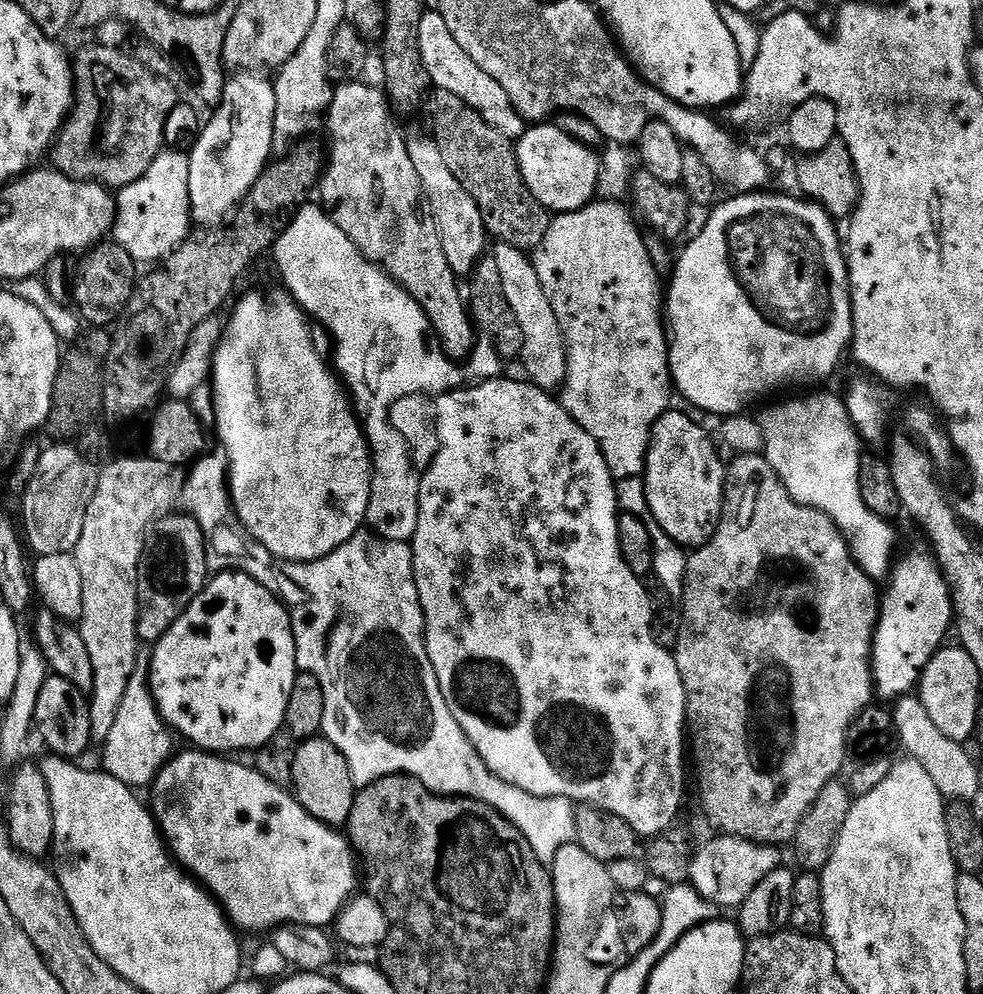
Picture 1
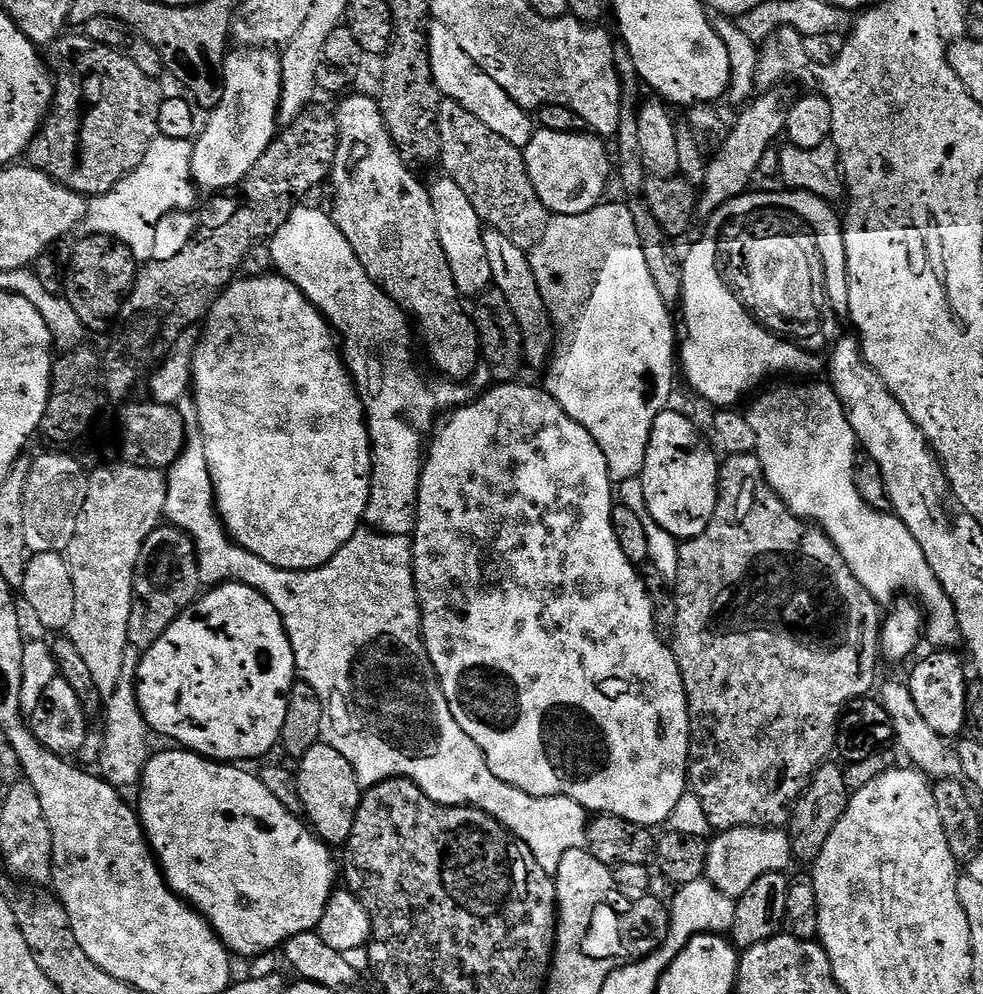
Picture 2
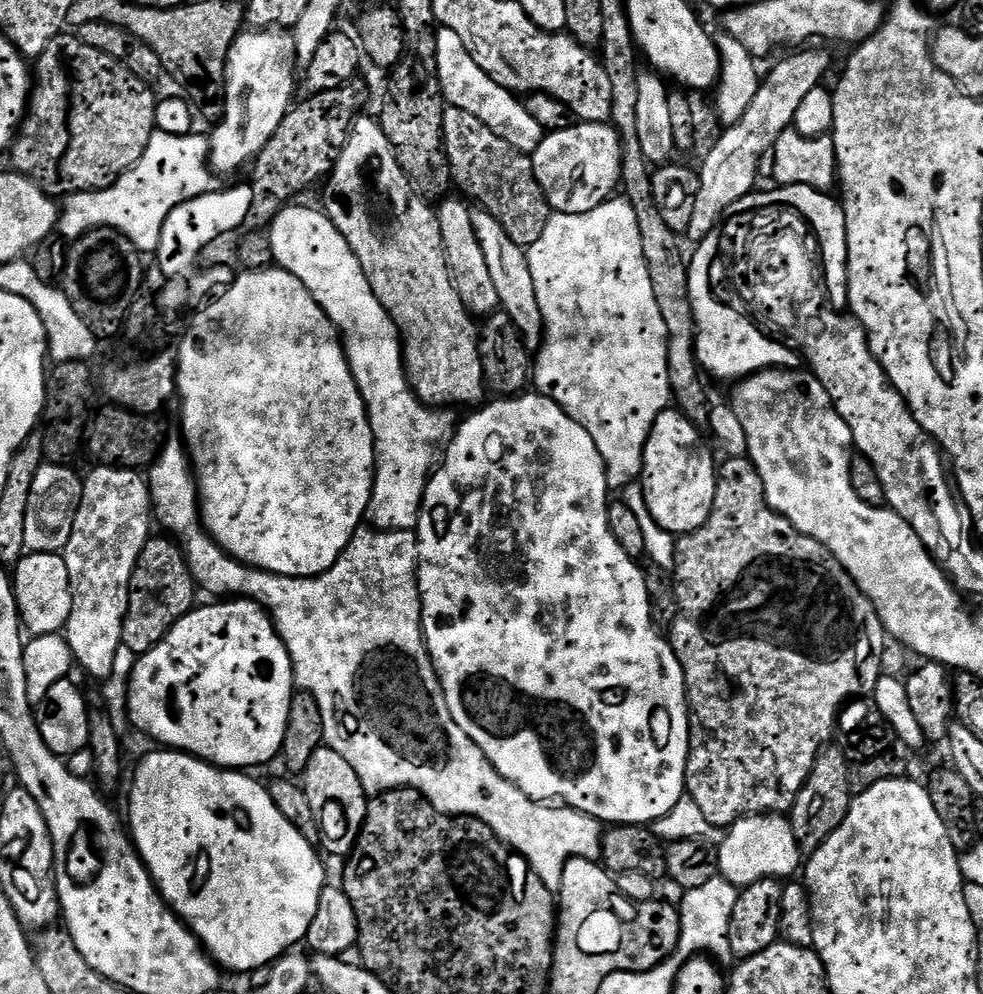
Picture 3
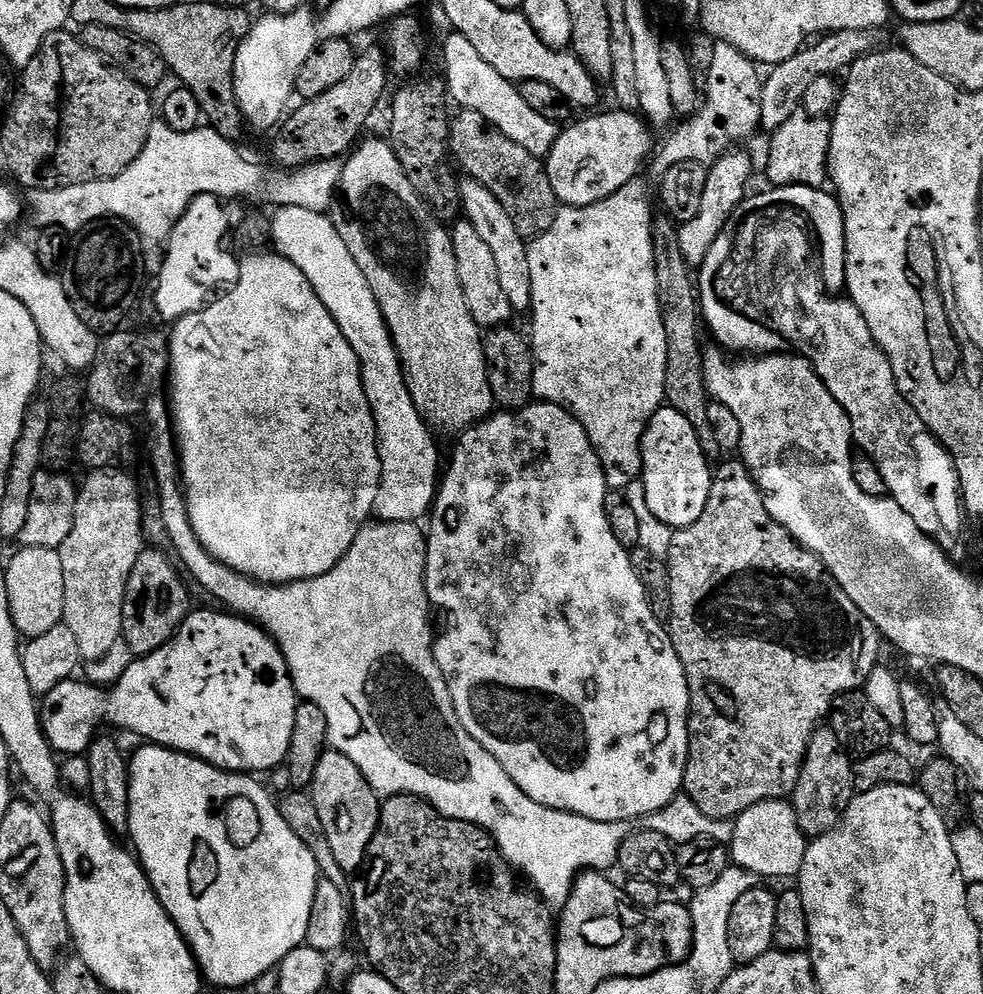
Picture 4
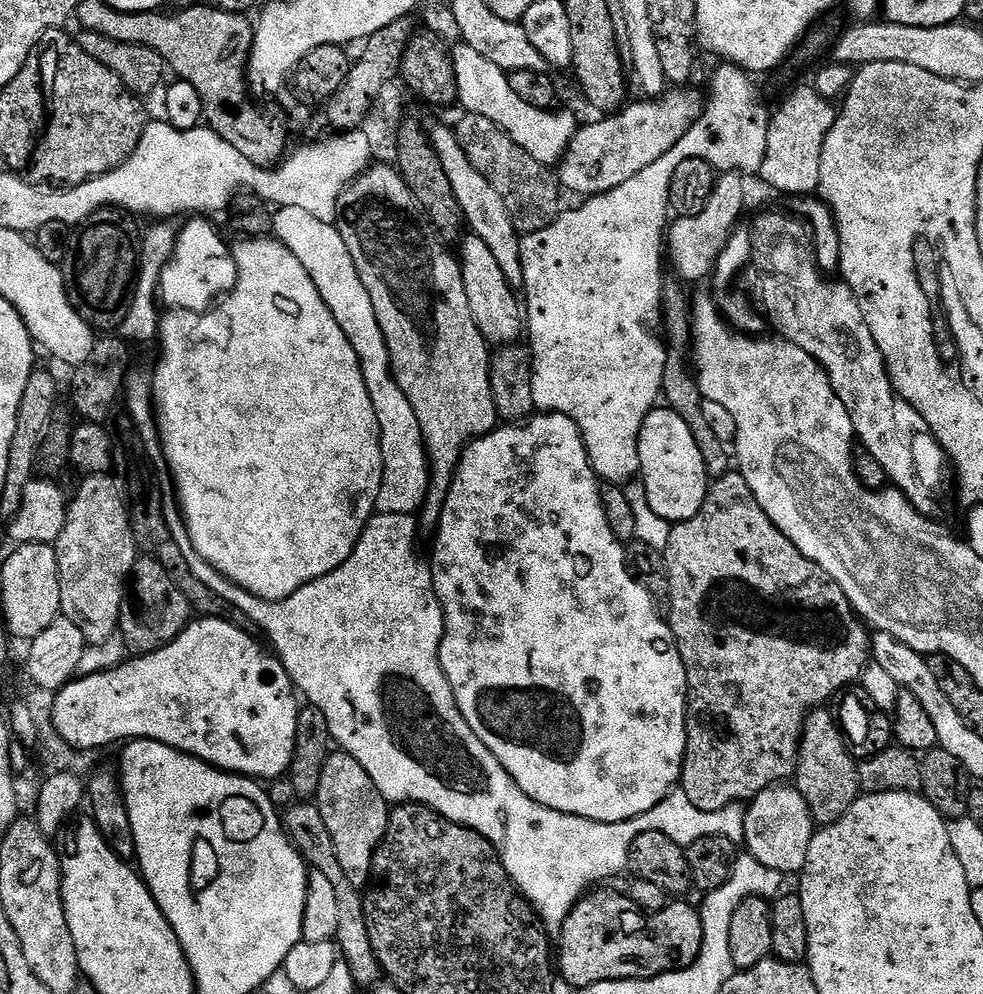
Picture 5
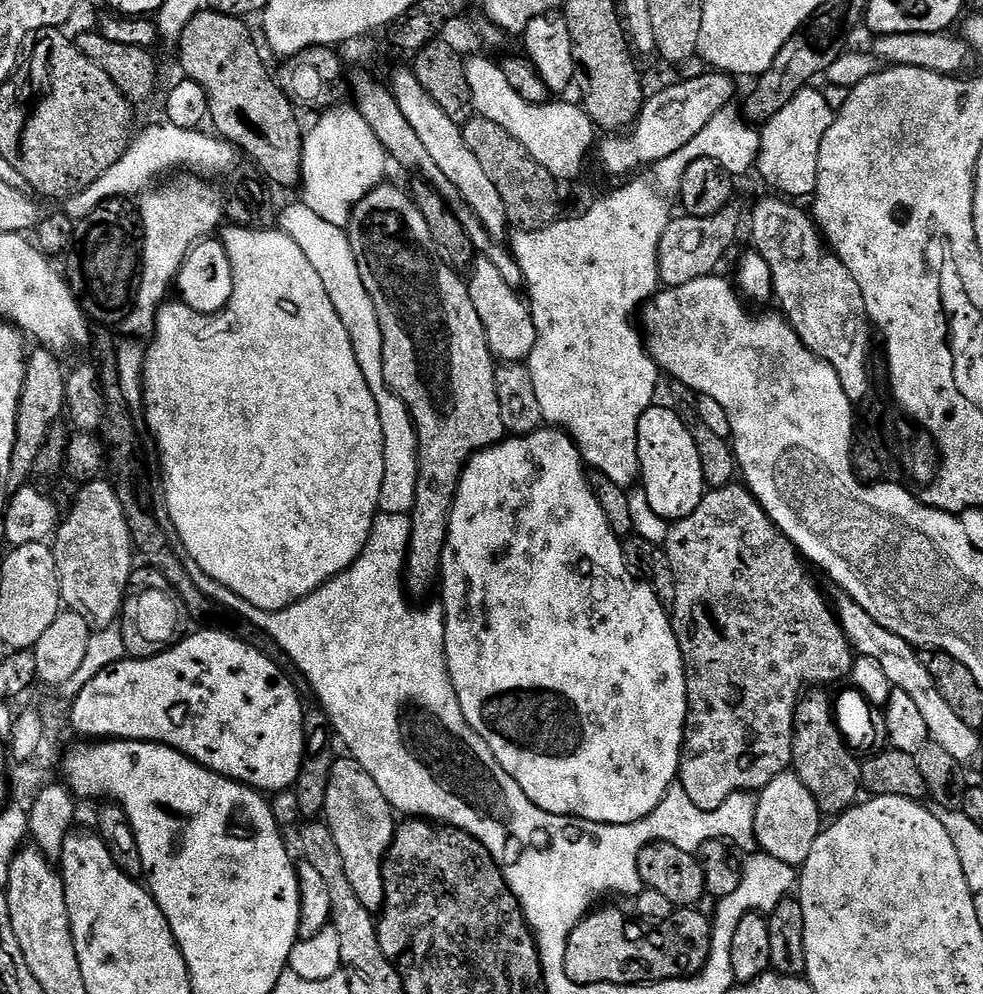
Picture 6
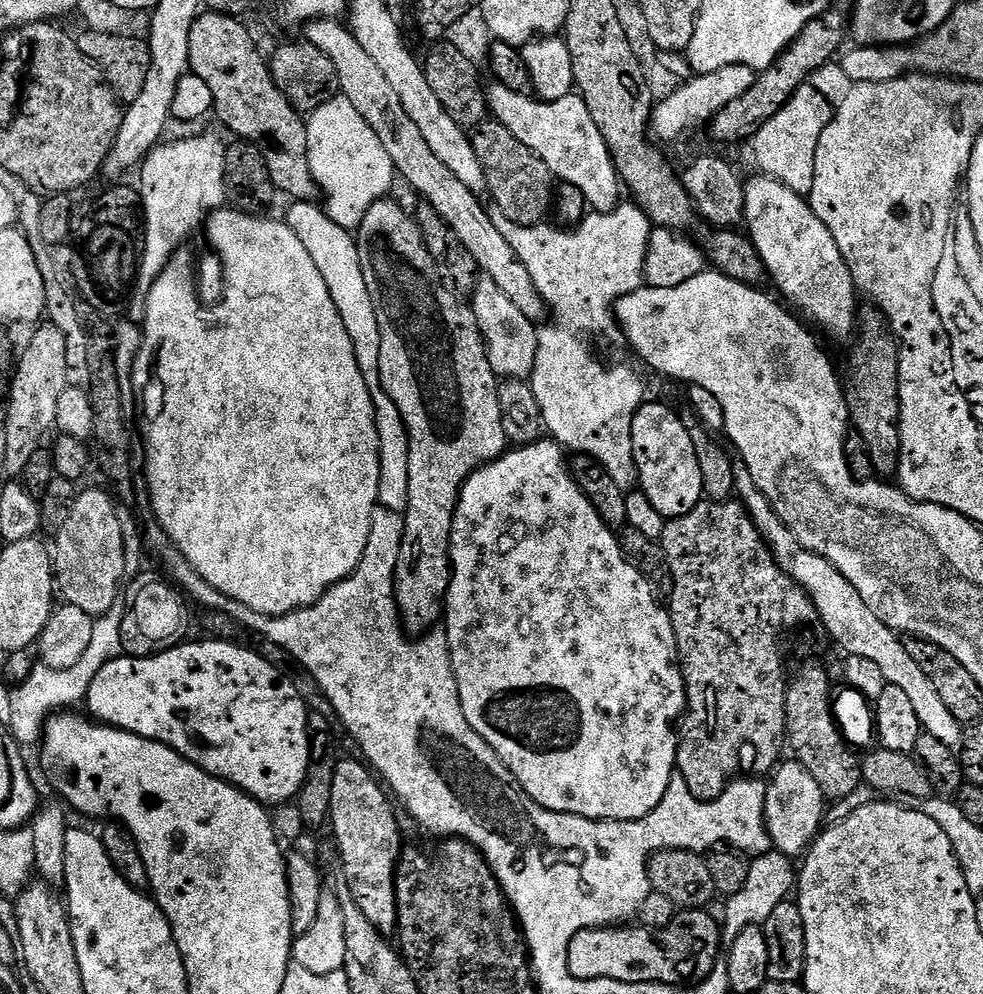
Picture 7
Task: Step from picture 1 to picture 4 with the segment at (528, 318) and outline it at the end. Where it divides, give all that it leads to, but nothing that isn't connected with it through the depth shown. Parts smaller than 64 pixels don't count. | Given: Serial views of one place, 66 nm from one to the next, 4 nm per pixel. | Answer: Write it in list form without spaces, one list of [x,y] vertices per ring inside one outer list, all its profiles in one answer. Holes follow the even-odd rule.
[[[464,178],[460,180],[460,203],[463,219],[469,220],[478,230],[479,236],[486,241],[486,247],[492,251],[498,269],[498,282],[506,298],[510,298],[513,313],[527,313],[532,306],[532,290],[530,288],[530,258],[525,237],[520,236],[511,222],[502,202],[476,180]]]

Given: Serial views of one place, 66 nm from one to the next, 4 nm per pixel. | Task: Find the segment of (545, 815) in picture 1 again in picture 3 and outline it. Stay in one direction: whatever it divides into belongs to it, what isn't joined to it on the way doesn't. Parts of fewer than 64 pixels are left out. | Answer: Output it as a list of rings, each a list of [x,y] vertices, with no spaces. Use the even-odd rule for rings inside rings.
[[[169,439],[165,443],[163,450],[160,452],[160,457],[147,469],[146,479],[148,488],[152,491],[155,523],[159,527],[161,524],[165,528],[161,529],[165,533],[175,537],[180,547],[184,549],[184,557],[188,560],[188,568],[196,579],[197,585],[203,591],[205,588],[212,595],[209,597],[212,598],[243,598],[245,600],[252,600],[255,604],[259,604],[272,617],[272,625],[275,626],[277,634],[282,638],[282,642],[292,659],[292,679],[295,687],[299,691],[309,692],[322,710],[324,744],[329,748],[338,750],[338,754],[342,754],[342,758],[346,758],[346,762],[350,762],[350,766],[354,766],[354,772],[358,774],[362,786],[368,793],[385,792],[391,788],[416,788],[439,812],[445,812],[451,816],[473,816],[482,822],[486,822],[486,826],[490,826],[494,830],[494,834],[498,834],[498,838],[503,844],[507,844],[513,852],[518,852],[528,859],[529,866],[540,875],[544,885],[553,890],[559,889],[564,874],[564,867],[568,860],[573,860],[576,856],[594,861],[601,859],[601,821],[595,820],[592,816],[587,816],[586,813],[580,812],[576,808],[553,806],[548,802],[531,800],[526,794],[522,794],[522,790],[518,790],[516,784],[510,783],[506,777],[498,772],[496,767],[486,758],[486,754],[472,741],[470,734],[466,734],[466,730],[462,730],[462,726],[458,726],[458,722],[454,722],[454,714],[450,714],[450,706],[446,706],[442,682],[438,678],[436,667],[432,665],[432,656],[428,653],[428,647],[424,641],[424,626],[422,624],[422,610],[420,609],[420,587],[416,581],[418,542],[415,531],[381,532],[379,528],[361,526],[354,534],[352,541],[346,546],[346,550],[338,558],[338,562],[334,562],[334,566],[330,570],[326,570],[317,576],[279,576],[261,568],[252,568],[241,560],[235,560],[234,557],[224,551],[224,547],[212,539],[211,534],[208,533],[208,529],[202,523],[200,501],[198,499],[198,481],[194,475],[194,465],[190,459],[190,453],[183,439]]]

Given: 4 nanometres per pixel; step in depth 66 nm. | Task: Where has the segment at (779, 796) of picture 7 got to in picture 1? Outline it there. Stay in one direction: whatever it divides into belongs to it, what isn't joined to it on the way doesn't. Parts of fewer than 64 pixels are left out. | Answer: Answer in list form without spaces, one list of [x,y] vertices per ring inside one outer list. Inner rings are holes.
[[[720,834],[715,838],[717,840],[712,840],[709,844],[703,845],[701,843],[699,845],[696,855],[692,857],[688,880],[696,888],[698,894],[709,900],[711,904],[716,905],[717,909],[732,908],[732,910],[736,910],[739,909],[742,902],[746,902],[750,890],[754,890],[754,886],[758,886],[758,882],[762,882],[762,878],[766,878],[766,874],[770,874],[776,868],[781,867],[781,849],[771,844],[755,844],[753,840],[743,840],[737,836]]]

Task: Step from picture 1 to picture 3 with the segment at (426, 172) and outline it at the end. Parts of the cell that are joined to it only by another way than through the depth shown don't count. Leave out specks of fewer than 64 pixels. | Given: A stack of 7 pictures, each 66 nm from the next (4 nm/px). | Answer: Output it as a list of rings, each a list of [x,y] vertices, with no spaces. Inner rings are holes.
[[[448,198],[439,205],[438,215],[442,242],[446,250],[448,265],[452,271],[452,281],[458,290],[458,298],[468,307],[469,312],[476,318],[487,318],[500,308],[498,289],[494,286],[486,254],[482,252],[482,242],[478,242],[478,234],[474,234],[474,218],[472,208],[463,199]]]

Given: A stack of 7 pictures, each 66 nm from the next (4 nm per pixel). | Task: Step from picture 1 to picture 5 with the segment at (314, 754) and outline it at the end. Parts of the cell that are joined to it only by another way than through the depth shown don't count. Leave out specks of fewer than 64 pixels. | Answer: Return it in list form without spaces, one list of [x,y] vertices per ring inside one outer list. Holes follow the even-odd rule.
[[[336,750],[328,757],[326,766],[322,766],[322,782],[318,782],[314,803],[330,830],[343,873],[350,878],[350,882],[354,882],[356,888],[367,889],[372,879],[374,854],[386,834],[389,801],[384,799],[378,786],[374,786],[370,774],[358,766],[349,752]]]

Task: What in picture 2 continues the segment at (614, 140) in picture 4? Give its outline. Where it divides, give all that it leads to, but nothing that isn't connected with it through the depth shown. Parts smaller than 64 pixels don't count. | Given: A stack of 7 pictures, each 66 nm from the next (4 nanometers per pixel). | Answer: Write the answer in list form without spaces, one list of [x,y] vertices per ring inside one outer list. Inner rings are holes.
[[[533,131],[530,142],[522,150],[526,170],[538,198],[552,216],[586,214],[605,199],[608,175],[611,172],[613,175],[614,164],[610,159],[609,145],[607,148],[604,144],[607,143],[595,134]]]

